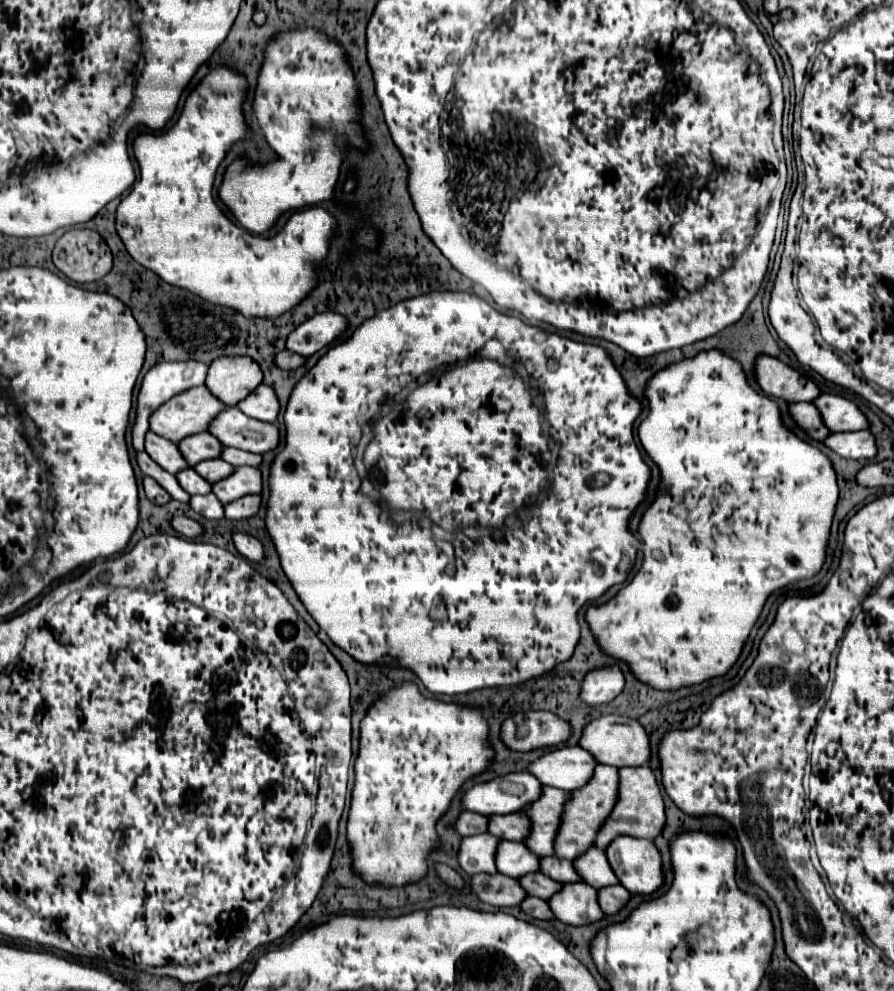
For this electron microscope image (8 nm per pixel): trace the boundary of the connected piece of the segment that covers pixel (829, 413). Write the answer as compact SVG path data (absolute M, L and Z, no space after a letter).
M821 394L813 404L819 408L825 426L831 432L853 432L869 428L869 420L865 418L865 414L843 396Z

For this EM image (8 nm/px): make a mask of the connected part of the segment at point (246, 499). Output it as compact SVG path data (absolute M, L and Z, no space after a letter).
M257 494L243 496L231 504L225 504L225 516L231 520L245 520L245 518L251 518L253 514L257 514L259 506L261 506L261 496L257 496Z

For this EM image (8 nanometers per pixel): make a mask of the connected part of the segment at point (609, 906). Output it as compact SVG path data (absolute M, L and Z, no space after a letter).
M607 886L599 890L599 904L605 914L619 914L631 900L631 894L623 886Z

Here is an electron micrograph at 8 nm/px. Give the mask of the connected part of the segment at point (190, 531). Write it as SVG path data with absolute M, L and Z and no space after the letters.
M177 516L177 518L173 518L173 528L179 532L179 534L183 534L183 536L187 536L187 538L199 538L199 536L203 536L203 532L205 532L205 528L197 522L197 520L193 520L193 518L187 518L187 516Z

